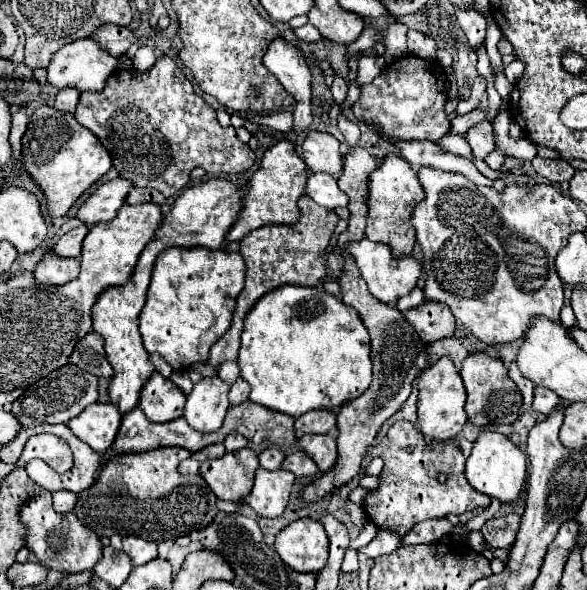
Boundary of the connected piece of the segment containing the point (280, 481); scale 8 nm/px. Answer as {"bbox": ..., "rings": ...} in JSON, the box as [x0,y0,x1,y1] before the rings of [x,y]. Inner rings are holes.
{"bbox":[243,469,295,517],"rings":[[[257,469],[255,485],[251,493],[243,497],[243,503],[259,517],[279,517],[287,507],[293,481],[295,475],[289,475],[289,471]]]}

